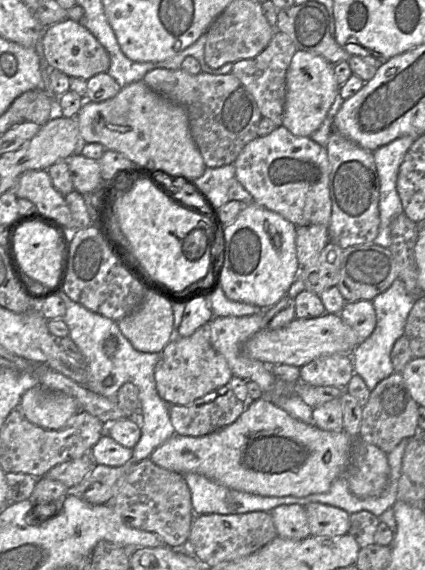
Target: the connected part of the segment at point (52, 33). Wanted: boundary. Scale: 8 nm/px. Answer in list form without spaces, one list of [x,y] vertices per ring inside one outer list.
[[[69,18],[45,28],[39,46],[35,49],[38,55],[41,51],[49,68],[59,70],[69,77],[88,80],[106,72],[110,67],[110,56],[105,48],[81,22]]]

